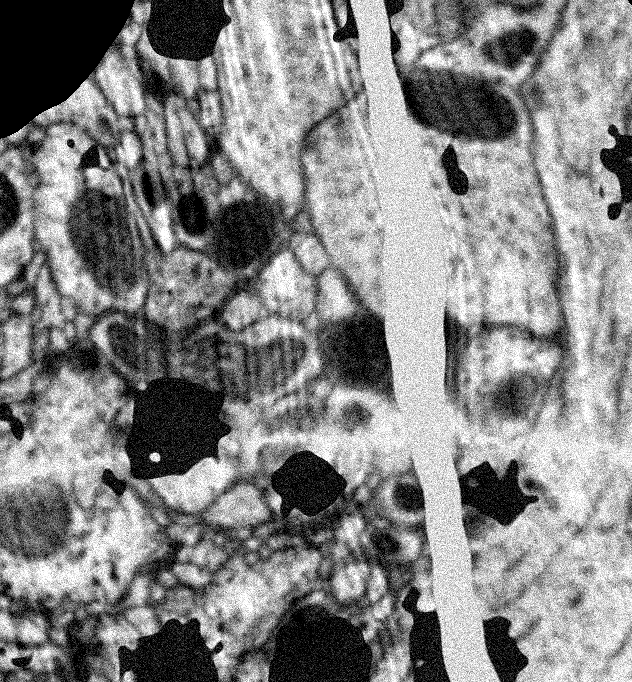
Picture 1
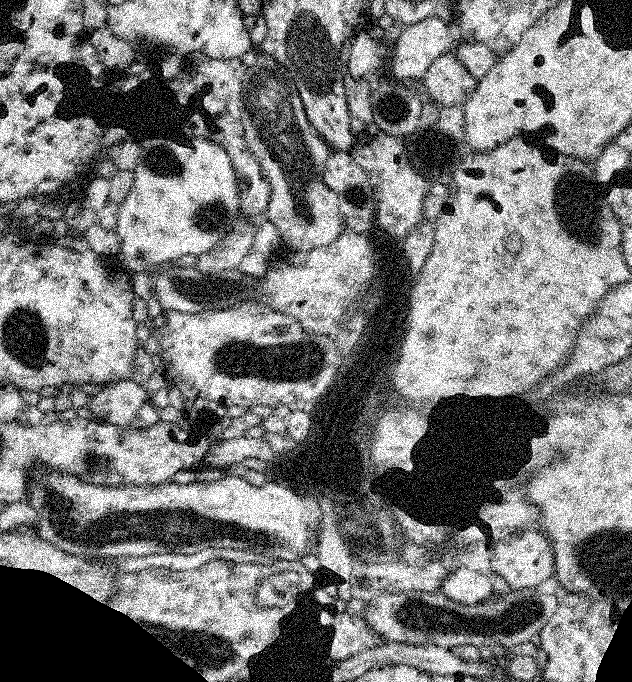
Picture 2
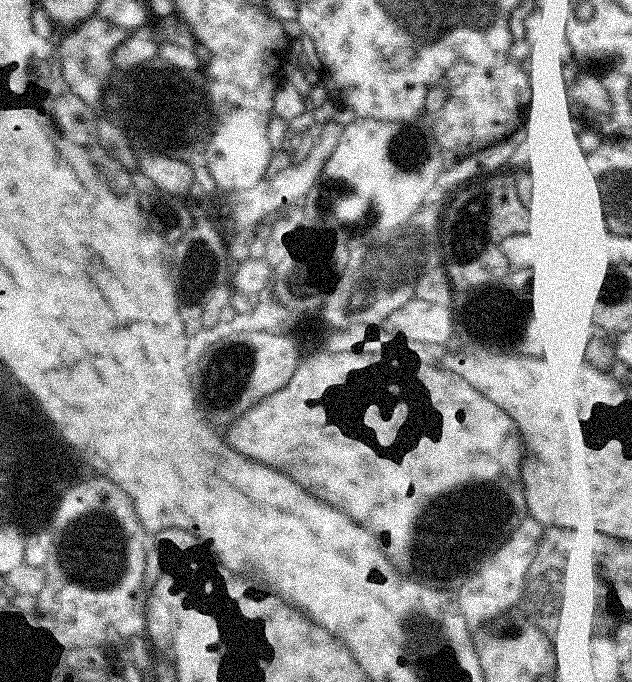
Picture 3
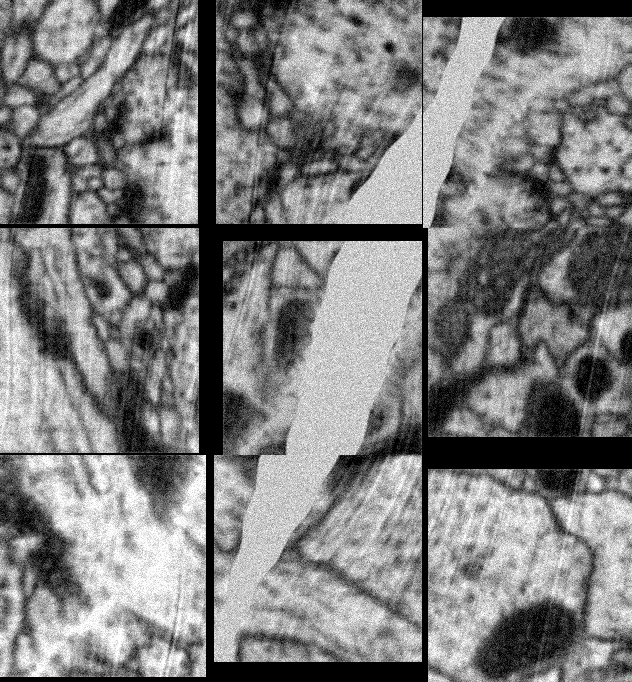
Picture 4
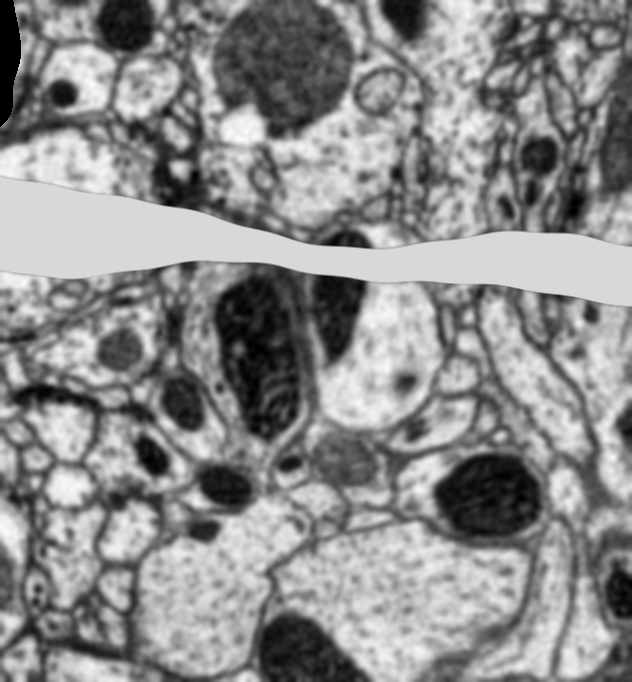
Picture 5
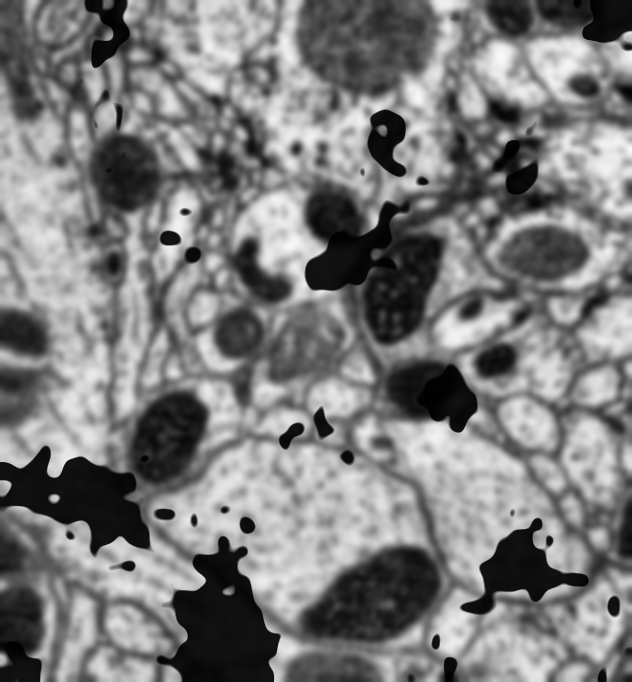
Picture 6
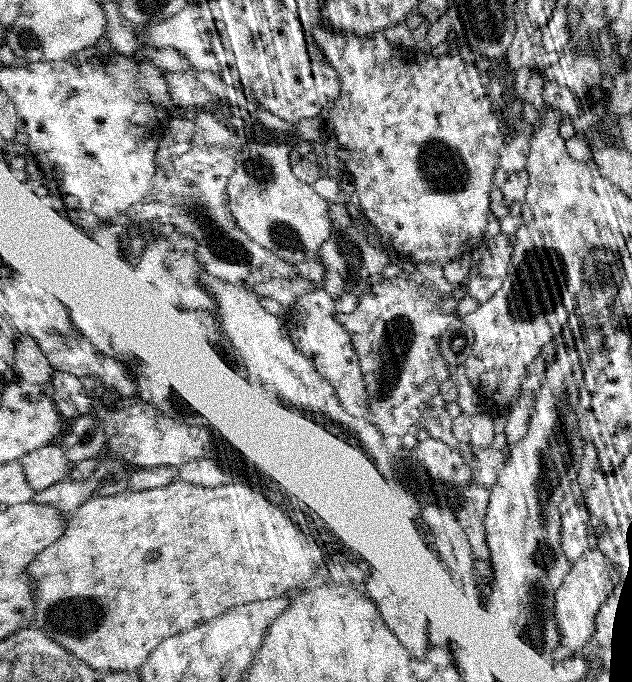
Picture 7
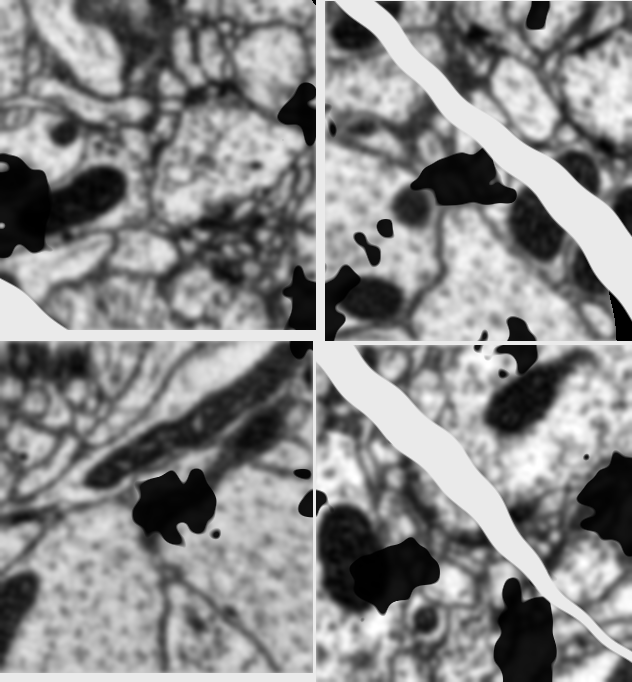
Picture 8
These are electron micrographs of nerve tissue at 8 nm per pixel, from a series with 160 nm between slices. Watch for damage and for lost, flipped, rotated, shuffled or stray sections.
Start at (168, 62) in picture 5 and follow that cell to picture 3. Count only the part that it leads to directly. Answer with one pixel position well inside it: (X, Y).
(612, 43)

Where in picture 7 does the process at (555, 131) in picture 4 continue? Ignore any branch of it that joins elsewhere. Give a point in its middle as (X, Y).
(188, 92)

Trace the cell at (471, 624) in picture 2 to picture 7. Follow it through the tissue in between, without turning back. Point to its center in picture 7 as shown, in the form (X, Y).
(590, 580)

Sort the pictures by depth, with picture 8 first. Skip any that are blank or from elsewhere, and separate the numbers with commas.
8, 7, 2, 4, 1, 3, 6, 5

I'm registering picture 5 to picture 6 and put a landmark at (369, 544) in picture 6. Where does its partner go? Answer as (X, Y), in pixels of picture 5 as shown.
(306, 618)

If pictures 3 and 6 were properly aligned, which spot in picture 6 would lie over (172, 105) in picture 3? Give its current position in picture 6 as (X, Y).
(129, 172)

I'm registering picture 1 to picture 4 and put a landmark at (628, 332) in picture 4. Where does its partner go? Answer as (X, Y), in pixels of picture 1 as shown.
(153, 201)

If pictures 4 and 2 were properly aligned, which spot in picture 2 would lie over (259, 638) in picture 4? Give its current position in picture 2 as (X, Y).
(579, 469)

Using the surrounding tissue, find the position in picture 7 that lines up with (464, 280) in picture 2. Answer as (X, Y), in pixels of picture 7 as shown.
(222, 520)

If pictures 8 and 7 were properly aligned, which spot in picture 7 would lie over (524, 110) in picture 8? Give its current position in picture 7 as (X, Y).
(15, 434)

